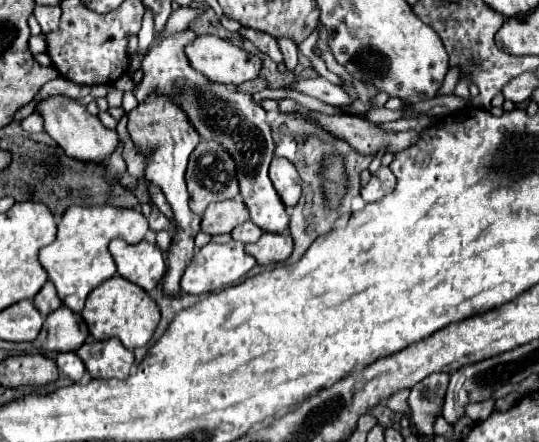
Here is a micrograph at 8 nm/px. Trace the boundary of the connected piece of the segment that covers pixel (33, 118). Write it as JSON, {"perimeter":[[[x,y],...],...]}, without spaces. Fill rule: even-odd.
{"perimeter":[[[30,114],[28,118],[22,120],[22,128],[30,134],[38,134],[38,132],[42,132],[42,118],[38,114]]]}

